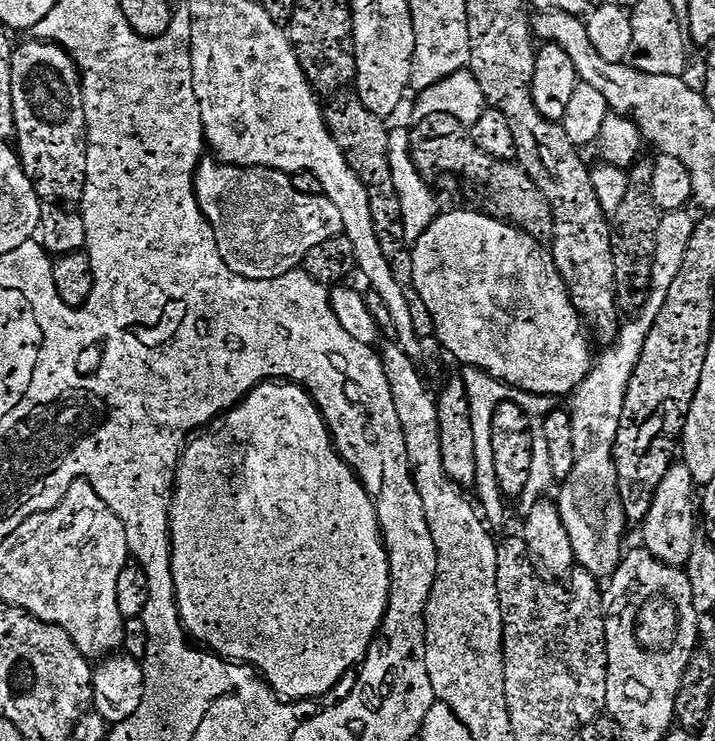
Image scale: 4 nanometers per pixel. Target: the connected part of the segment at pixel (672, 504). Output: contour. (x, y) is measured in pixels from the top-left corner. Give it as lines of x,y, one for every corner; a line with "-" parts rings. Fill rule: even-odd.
676,462
671,465
668,469
668,472
665,473
663,478
660,479
660,485
656,487
656,489
651,493
652,496
652,505
648,508
648,517
644,520
644,540
642,540
643,547
648,549
648,553
651,556
657,556
658,559
664,563
675,563
675,562
684,562
680,560
688,560
692,556
692,551
696,548
696,532
698,536
698,508
694,503
694,496
692,500
692,488
694,489
694,481
692,479
692,475
690,474
690,470
684,465
682,462

